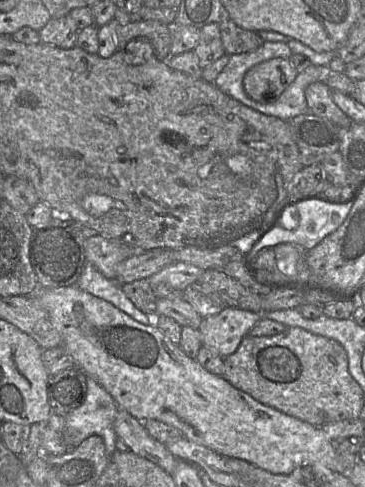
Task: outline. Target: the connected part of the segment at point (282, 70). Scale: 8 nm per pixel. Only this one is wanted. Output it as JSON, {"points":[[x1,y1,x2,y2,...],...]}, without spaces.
{"points":[[270,59,246,72,243,88,247,96,258,103,274,103,295,80,297,74,289,59]]}

